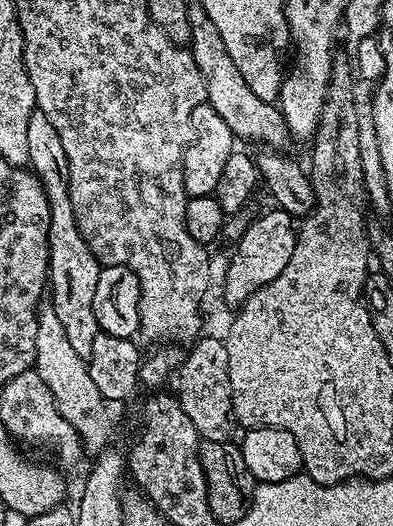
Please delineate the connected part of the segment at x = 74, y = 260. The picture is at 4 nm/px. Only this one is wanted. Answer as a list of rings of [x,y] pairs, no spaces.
[[[39,109],[32,112],[30,126],[26,129],[26,149],[28,150],[27,166],[40,178],[50,205],[50,229],[48,230],[50,301],[54,305],[54,313],[58,313],[59,321],[66,332],[66,338],[70,340],[70,346],[79,355],[87,357],[90,348],[94,345],[94,337],[98,337],[102,333],[98,325],[98,317],[94,317],[94,292],[98,286],[102,265],[94,257],[90,245],[86,245],[86,241],[74,221],[74,205],[70,205],[68,177],[65,171],[68,162],[66,161],[66,149],[62,149],[62,137],[58,137],[58,129],[54,129],[54,125],[50,123],[50,117],[46,117],[46,113],[42,113]]]

